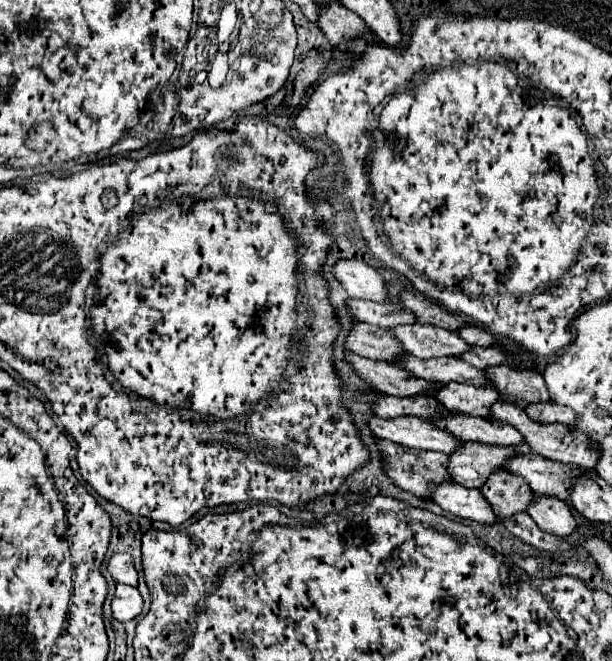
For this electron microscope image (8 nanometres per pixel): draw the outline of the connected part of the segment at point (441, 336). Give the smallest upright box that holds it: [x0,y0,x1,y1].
[391,325,469,359]

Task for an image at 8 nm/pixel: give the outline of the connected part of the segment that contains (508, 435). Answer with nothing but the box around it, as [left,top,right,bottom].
[433,413,523,445]

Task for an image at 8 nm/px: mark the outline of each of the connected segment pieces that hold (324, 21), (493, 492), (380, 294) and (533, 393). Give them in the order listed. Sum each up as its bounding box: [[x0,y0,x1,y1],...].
[[319,3,367,47],[481,471,537,519],[335,259,389,303],[485,367,551,403]]

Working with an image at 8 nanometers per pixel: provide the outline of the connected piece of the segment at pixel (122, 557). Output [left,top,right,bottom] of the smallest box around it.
[107,553,137,587]

